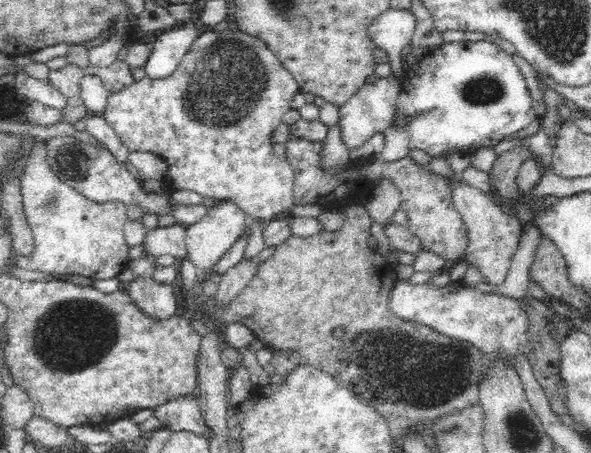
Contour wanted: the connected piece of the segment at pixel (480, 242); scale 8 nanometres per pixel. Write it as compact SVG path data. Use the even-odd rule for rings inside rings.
M451 175L448 179L452 183L454 207L461 214L468 231L469 243L463 259L481 271L485 283L500 285L507 279L512 257L518 248L523 233L521 222L516 217L503 213L499 203L493 203L480 189L462 181L460 175Z

